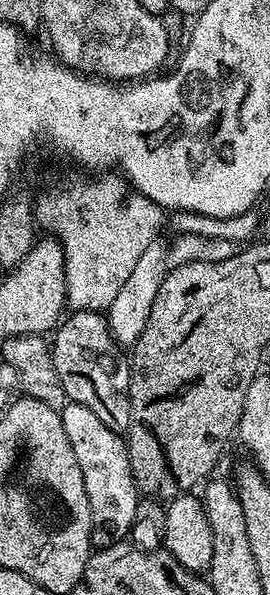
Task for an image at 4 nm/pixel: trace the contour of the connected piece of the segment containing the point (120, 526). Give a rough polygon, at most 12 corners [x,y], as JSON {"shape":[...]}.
{"shape":[[89,406],[61,415],[92,549],[124,543],[141,499],[127,441]]}

